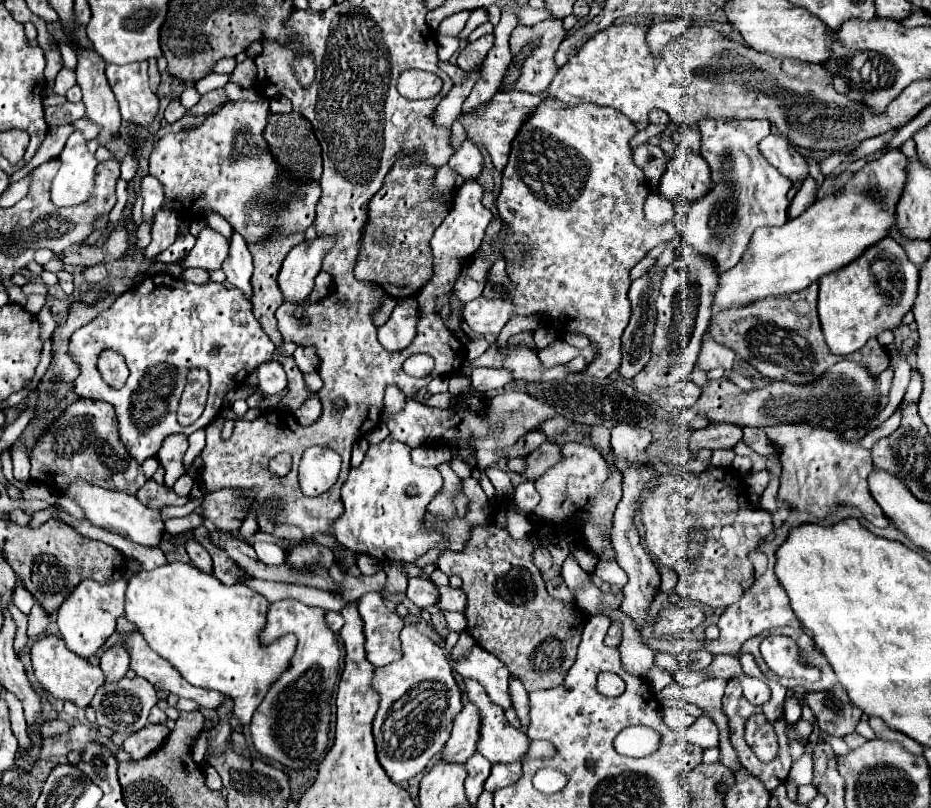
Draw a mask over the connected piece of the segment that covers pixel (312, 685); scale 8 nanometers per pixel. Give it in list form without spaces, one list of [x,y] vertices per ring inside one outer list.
[[[283,599],[271,603],[267,623],[261,633],[261,645],[265,647],[287,633],[297,637],[297,649],[291,657],[291,665],[269,687],[249,725],[253,747],[263,757],[269,757],[293,771],[305,771],[309,763],[319,763],[329,745],[331,693],[339,675],[339,647],[333,631],[325,625],[323,615],[325,611],[319,607],[309,607],[295,599]]]

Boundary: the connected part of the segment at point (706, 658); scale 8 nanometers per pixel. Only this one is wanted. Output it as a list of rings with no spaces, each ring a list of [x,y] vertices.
[[[705,649],[703,651],[689,651],[689,653],[691,653],[691,669],[693,671],[705,669],[713,659],[713,655],[709,651],[705,651]]]

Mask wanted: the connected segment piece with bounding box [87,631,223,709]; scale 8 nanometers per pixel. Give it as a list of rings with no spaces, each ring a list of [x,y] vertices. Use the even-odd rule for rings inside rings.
[[[115,631],[107,641],[105,641],[105,645],[101,647],[101,651],[97,651],[97,655],[93,657],[93,659],[87,659],[89,663],[93,663],[93,665],[99,665],[99,659],[101,659],[101,655],[105,653],[105,649],[109,649],[109,647],[115,647],[115,645],[125,645],[127,649],[125,651],[129,651],[129,657],[131,657],[131,669],[135,671],[135,675],[137,677],[143,677],[143,679],[147,679],[149,683],[153,683],[157,689],[167,689],[167,691],[171,691],[171,693],[175,693],[175,695],[179,695],[179,697],[187,697],[187,699],[193,699],[193,701],[197,701],[201,707],[211,707],[211,709],[215,709],[217,705],[221,705],[221,701],[223,701],[223,695],[219,693],[219,691],[213,691],[213,689],[201,689],[201,687],[193,687],[191,683],[187,683],[165,659],[161,659],[155,651],[151,651],[149,649],[149,645],[145,643],[145,639],[143,639],[143,635],[141,633],[137,633],[137,631],[133,631],[133,633],[119,633],[119,631]]]

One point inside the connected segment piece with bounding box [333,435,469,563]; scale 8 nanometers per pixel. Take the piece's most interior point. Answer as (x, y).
(381, 519)

